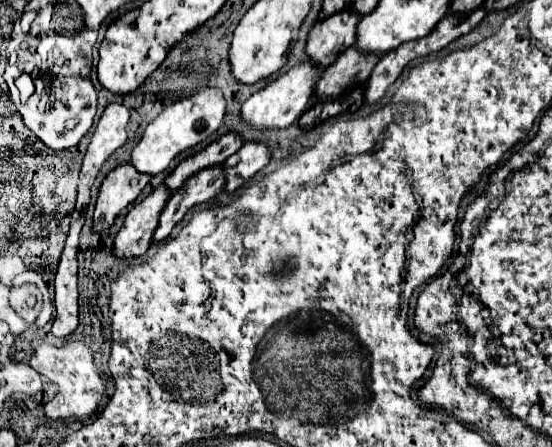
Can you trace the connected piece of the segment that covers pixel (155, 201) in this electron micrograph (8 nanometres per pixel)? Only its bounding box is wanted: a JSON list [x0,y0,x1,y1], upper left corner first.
[112,186,170,260]

